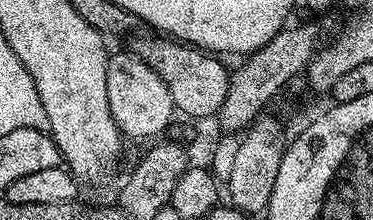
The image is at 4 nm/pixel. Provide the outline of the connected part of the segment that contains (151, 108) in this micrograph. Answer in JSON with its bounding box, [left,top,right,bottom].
[106,51,174,136]

